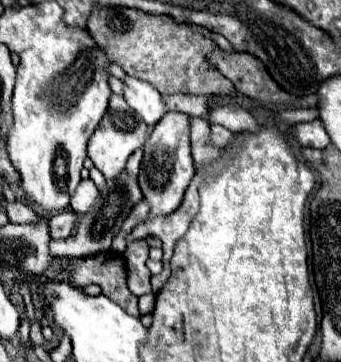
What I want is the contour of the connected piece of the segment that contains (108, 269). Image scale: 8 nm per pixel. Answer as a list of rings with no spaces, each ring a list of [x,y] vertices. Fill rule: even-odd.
[[[101,252],[87,258],[69,258],[71,278],[69,282],[75,288],[85,288],[87,284],[101,286],[103,294],[119,304],[129,314],[139,316],[137,296],[127,288],[127,264],[117,252]]]

